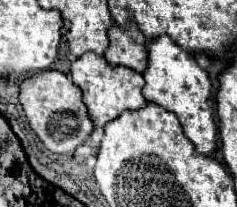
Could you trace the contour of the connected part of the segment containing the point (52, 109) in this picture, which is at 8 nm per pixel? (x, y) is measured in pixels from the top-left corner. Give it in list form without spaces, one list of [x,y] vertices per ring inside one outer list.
[[[46,70],[28,76],[20,84],[20,104],[24,108],[24,114],[28,118],[28,124],[36,132],[36,136],[42,140],[46,150],[54,154],[70,154],[86,142],[94,130],[94,124],[90,122],[86,114],[86,106],[82,102],[82,92],[76,88],[76,84],[62,72]]]

